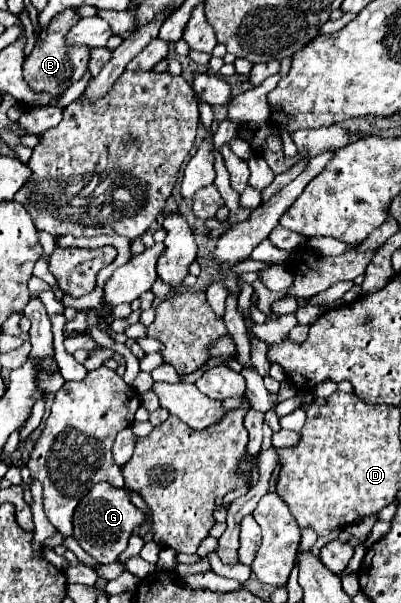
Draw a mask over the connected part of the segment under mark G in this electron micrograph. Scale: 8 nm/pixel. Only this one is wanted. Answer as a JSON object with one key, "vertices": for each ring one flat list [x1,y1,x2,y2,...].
{"vertices":[[108,482,96,484,76,506,74,512,74,538,86,554,90,554,98,564,110,564,126,550,128,538,144,520,144,512,130,504,124,488,114,488]]}

